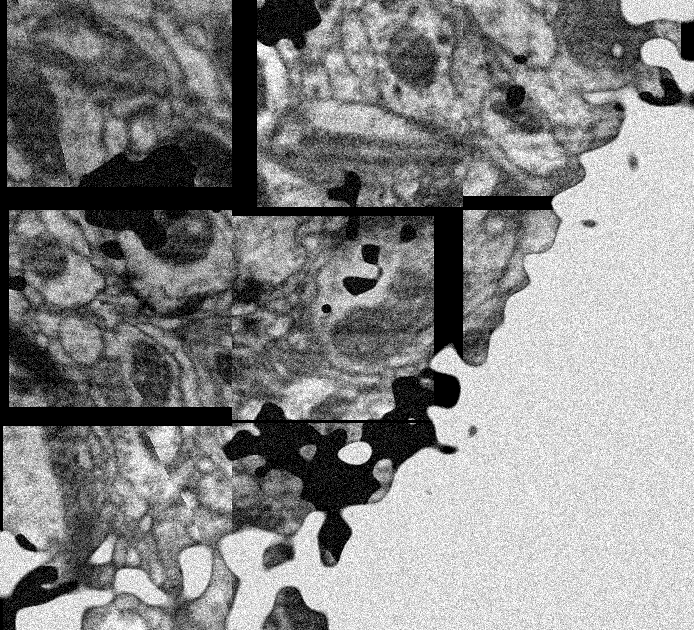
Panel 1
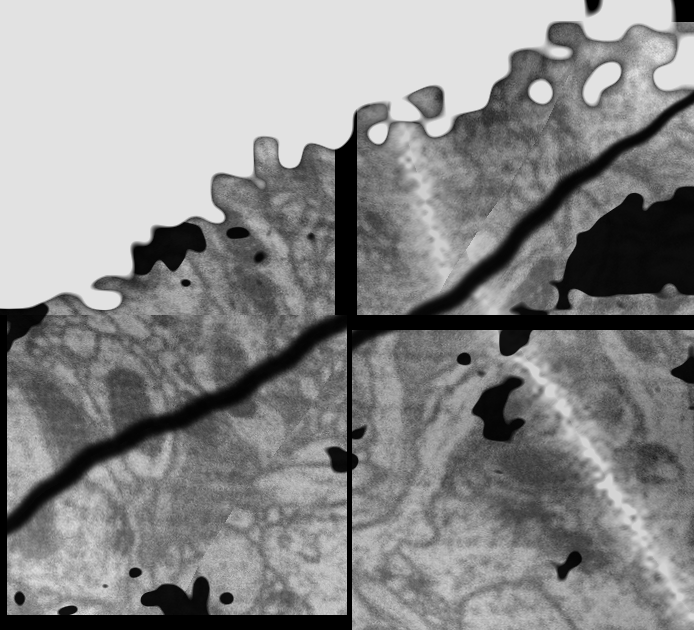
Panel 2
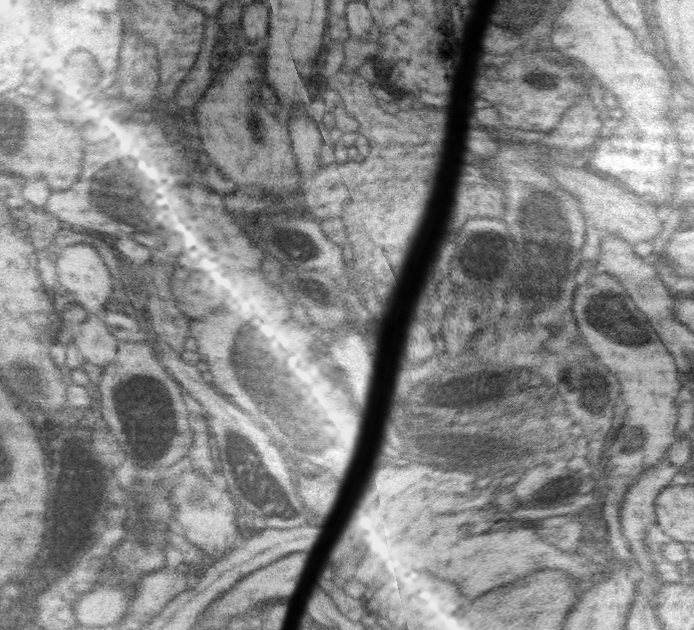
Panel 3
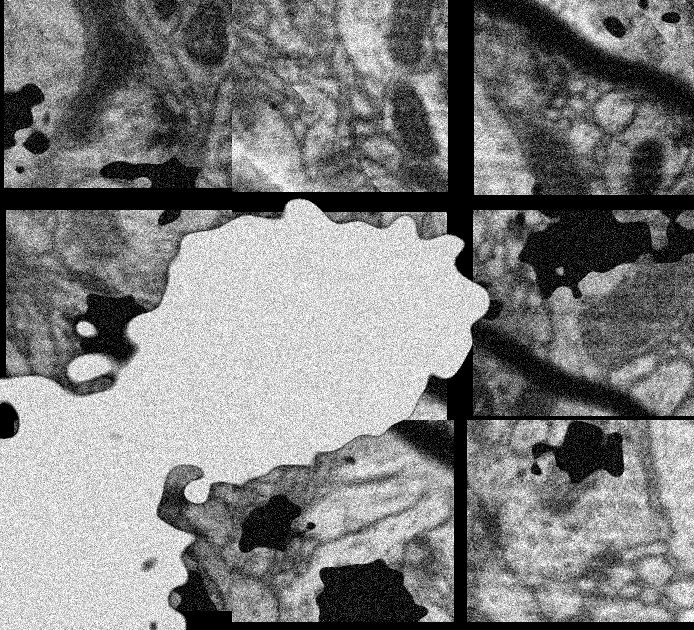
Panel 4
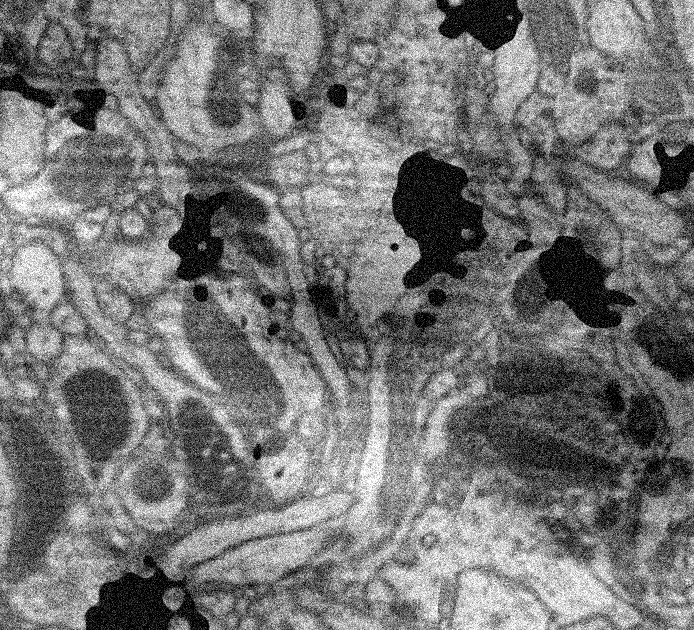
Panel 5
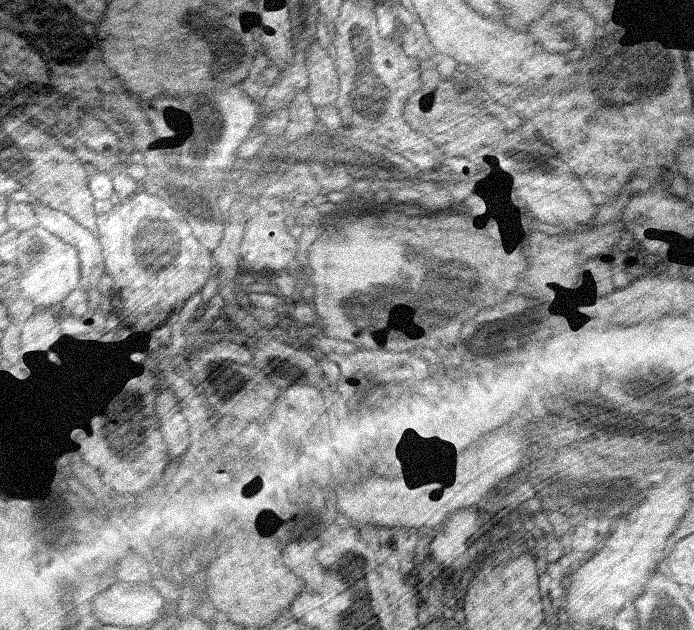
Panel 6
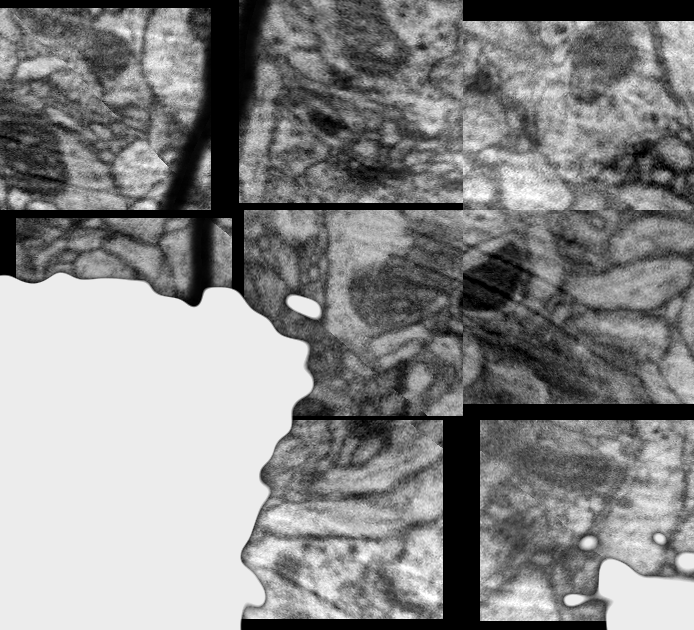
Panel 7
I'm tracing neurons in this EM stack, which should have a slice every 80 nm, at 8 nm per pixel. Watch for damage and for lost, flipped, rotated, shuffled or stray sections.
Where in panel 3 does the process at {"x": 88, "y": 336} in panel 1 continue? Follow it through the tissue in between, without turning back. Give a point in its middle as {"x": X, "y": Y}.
{"x": 94, "y": 343}

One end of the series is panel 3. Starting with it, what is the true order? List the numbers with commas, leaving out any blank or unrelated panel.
3, 5, 2, 4, 7, 6, 1

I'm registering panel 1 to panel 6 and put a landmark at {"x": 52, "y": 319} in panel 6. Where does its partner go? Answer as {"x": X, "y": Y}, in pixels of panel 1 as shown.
{"x": 84, "y": 315}

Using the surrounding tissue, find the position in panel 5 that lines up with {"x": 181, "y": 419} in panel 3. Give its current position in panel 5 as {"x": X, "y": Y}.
{"x": 135, "y": 409}

